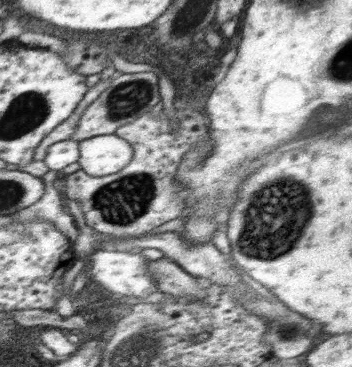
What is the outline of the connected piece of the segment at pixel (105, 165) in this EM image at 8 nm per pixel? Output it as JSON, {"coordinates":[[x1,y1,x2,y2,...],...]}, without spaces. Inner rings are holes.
{"coordinates":[[117,134,96,135,79,142,80,169,91,177,113,175,132,160,133,146]]}

